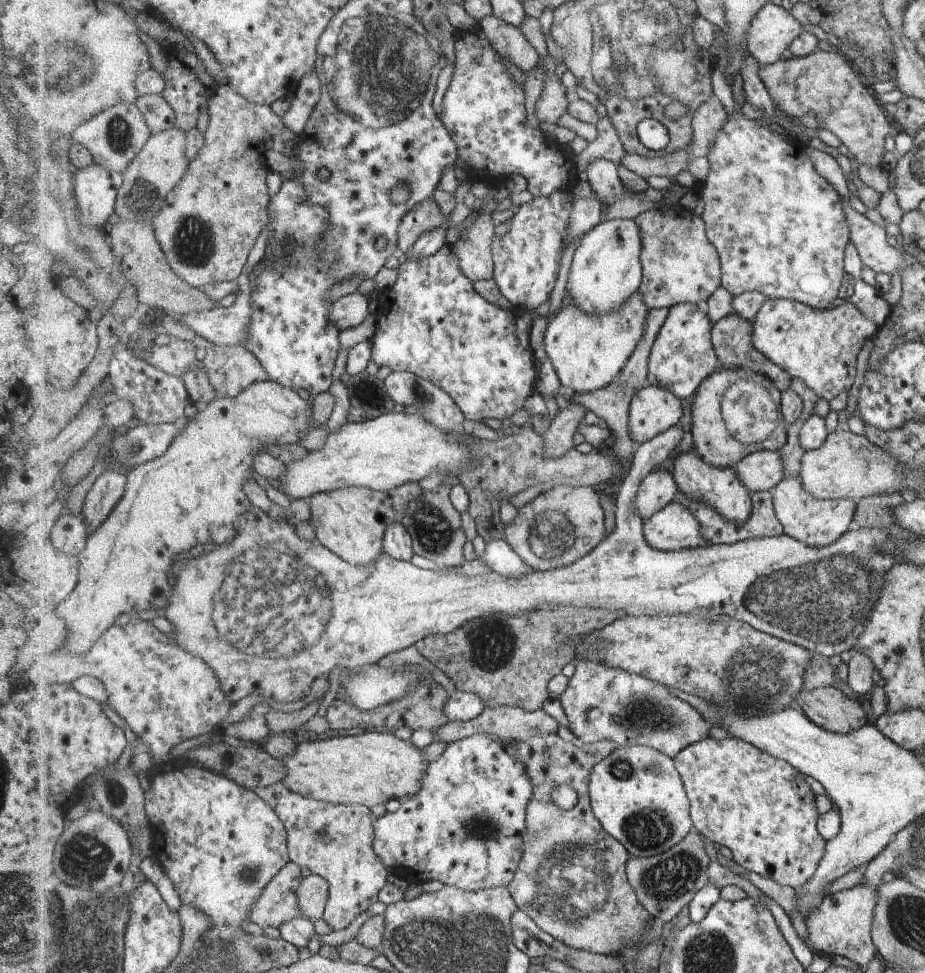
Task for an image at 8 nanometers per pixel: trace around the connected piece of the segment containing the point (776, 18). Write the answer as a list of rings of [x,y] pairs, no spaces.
[[[765,4],[747,30],[748,52],[763,66],[778,62],[785,50],[804,32],[813,32],[817,40],[827,42],[826,33],[814,24],[800,24],[787,4]]]

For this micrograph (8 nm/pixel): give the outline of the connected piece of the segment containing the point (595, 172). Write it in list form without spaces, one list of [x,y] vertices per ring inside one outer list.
[[[599,158],[589,166],[586,172],[592,191],[608,205],[623,200],[630,193],[619,180],[617,167],[613,162]]]

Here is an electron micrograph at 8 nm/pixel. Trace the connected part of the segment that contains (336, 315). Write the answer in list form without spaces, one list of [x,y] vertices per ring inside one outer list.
[[[349,294],[333,303],[329,318],[340,327],[341,331],[355,328],[367,320],[370,312],[371,302],[362,294]]]

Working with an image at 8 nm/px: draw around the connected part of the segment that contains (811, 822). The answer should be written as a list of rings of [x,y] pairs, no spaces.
[[[707,738],[700,742],[694,743],[692,746],[685,748],[677,757],[674,758],[677,770],[680,771],[680,776],[683,779],[685,791],[688,792],[688,798],[692,804],[692,820],[694,823],[694,829],[701,833],[709,841],[724,845],[727,849],[730,849],[734,855],[734,861],[741,867],[749,870],[749,872],[757,873],[763,877],[767,877],[777,884],[792,887],[793,889],[799,889],[805,885],[805,882],[809,882],[813,876],[817,873],[821,860],[824,858],[825,850],[828,847],[828,842],[821,836],[818,830],[818,822],[820,816],[817,810],[817,804],[815,804],[815,797],[817,796],[813,792],[813,788],[807,784],[805,780],[806,775],[802,774],[799,770],[796,770],[795,766],[789,764],[785,760],[781,760],[761,751],[759,748],[744,742],[743,740],[735,738],[725,738],[724,740],[714,740],[713,738]]]

